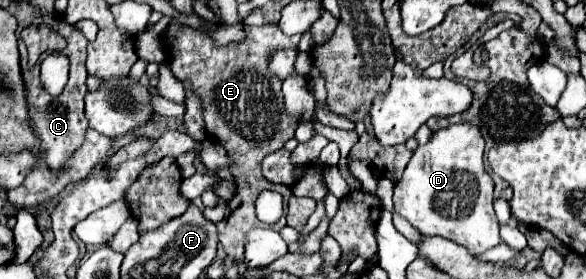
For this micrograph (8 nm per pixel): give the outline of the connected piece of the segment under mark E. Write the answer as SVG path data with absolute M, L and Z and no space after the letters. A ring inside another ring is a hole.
M172 20L164 38L174 76L178 80L192 80L192 86L202 98L206 132L222 142L230 158L230 172L238 184L238 194L228 202L228 212L224 220L218 222L218 238L226 254L238 262L244 260L244 234L248 230L258 226L280 230L286 224L284 218L280 218L276 224L260 222L256 218L254 202L262 190L280 192L284 198L284 206L290 200L290 188L264 180L260 172L260 160L270 152L282 148L290 138L294 138L294 132L298 128L298 120L286 114L284 96L280 90L282 80L268 70L268 56L276 50L296 48L300 36L284 36L280 28L272 24L248 26L246 32L248 38L244 42L216 48L208 34L180 26ZM204 52L212 52L212 56L204 56Z

